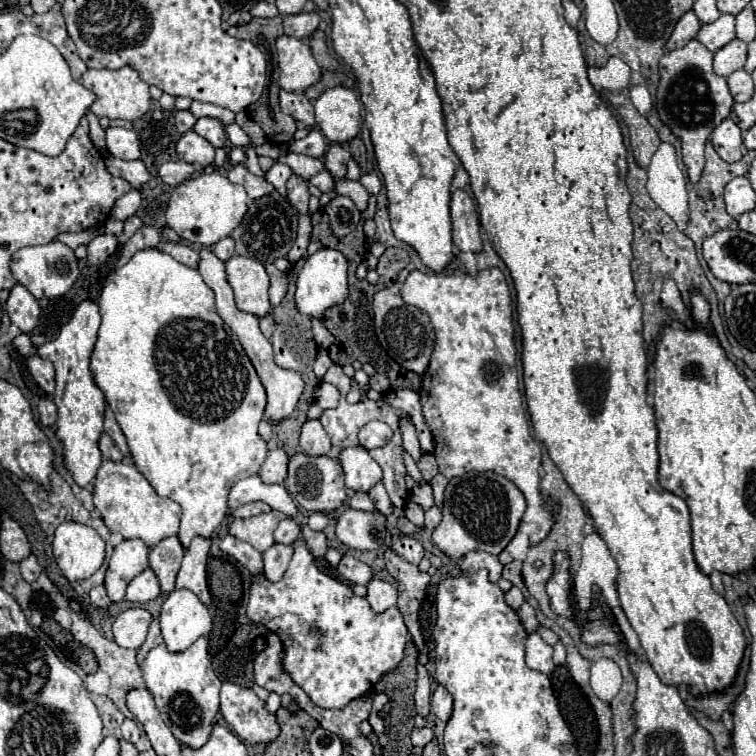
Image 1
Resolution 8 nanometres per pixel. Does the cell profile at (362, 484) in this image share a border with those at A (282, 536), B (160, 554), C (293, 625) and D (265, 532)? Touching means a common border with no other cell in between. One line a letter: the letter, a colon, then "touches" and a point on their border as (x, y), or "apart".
A: apart
B: apart
C: apart
D: apart

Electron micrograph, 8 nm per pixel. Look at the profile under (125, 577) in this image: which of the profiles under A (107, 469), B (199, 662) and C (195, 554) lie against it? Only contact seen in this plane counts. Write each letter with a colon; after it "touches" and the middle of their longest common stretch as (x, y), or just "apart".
A: touches (138, 539)
B: apart
C: apart

